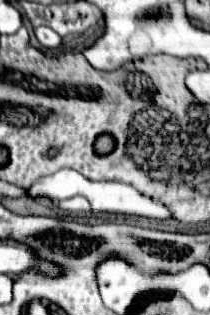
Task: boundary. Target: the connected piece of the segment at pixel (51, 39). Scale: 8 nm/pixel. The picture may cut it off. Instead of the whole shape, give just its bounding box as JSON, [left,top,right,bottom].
[35,27,61,49]

